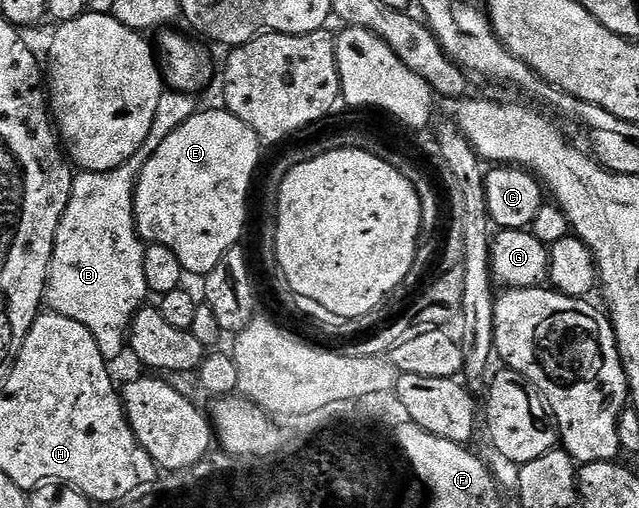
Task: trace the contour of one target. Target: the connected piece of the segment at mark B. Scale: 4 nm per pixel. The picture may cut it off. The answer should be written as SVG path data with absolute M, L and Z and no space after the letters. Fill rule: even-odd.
M172 91L162 92L161 98L159 99L159 107L155 107L155 119L151 123L151 132L147 134L147 139L143 143L143 147L139 147L139 151L135 151L135 155L132 157L131 160L129 160L127 163L123 163L119 167L115 167L111 171L103 171L102 173L87 173L81 171L78 172L73 178L73 186L71 187L71 195L69 196L69 202L67 203L67 207L63 211L63 219L59 223L59 231L55 235L55 247L53 248L53 258L51 259L51 263L49 264L49 278L47 279L47 283L45 284L44 304L48 306L48 308L52 310L52 312L58 313L59 315L65 315L67 319L75 319L75 323L83 323L83 327L87 327L87 331L91 331L91 335L95 339L95 343L99 343L99 351L105 356L106 362L109 363L113 363L113 360L115 360L121 352L126 352L127 334L129 331L129 326L133 323L133 314L139 312L140 309L142 309L142 307L146 304L145 297L148 298L150 296L149 288L147 287L147 278L143 276L143 255L145 254L145 245L143 244L141 237L137 233L137 218L133 215L133 195L137 191L137 181L141 177L141 172L143 171L145 163L151 159L151 155L155 155L155 151L159 151L159 147L163 143L163 139L167 139L167 135L171 135L171 131L177 130L178 127L183 127L183 123L187 123L187 119L191 119L191 115L195 112L198 112L199 104L197 105L197 101L195 98L197 97L187 93L178 93Z

